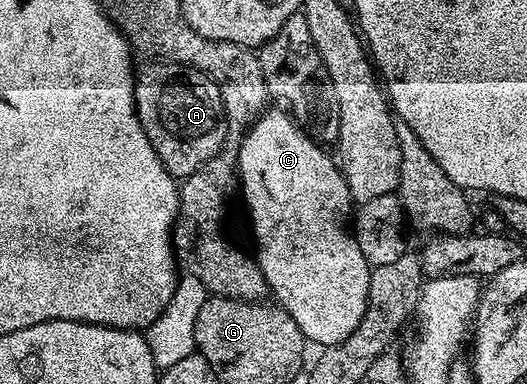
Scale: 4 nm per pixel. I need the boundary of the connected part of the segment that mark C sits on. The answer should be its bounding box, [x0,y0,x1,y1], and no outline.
[238,109,372,348]

